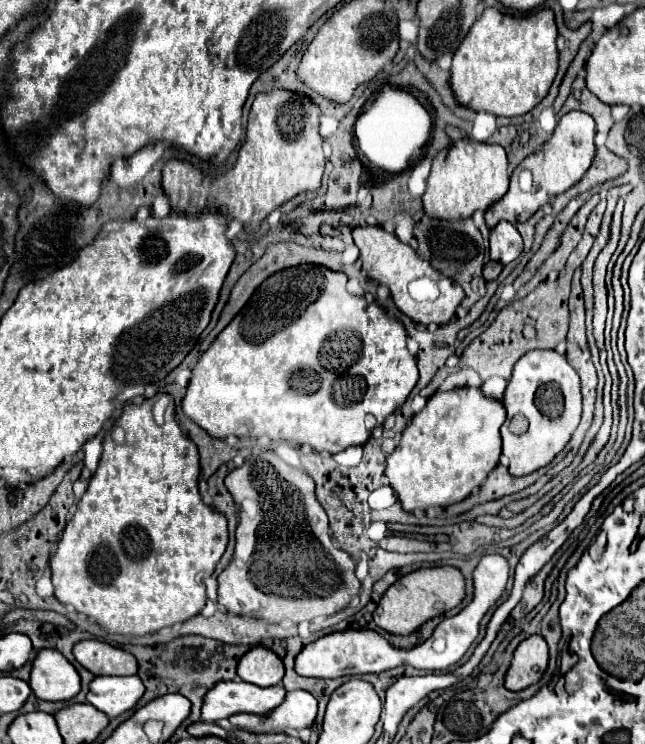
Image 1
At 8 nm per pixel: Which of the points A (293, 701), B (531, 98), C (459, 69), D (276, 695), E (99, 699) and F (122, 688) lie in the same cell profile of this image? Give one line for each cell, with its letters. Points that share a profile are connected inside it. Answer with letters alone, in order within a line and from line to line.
A
B C
D
E F

